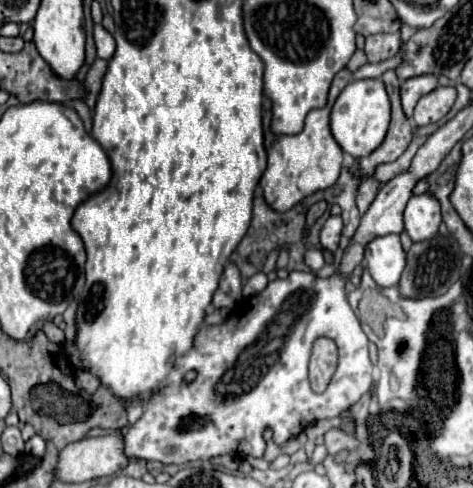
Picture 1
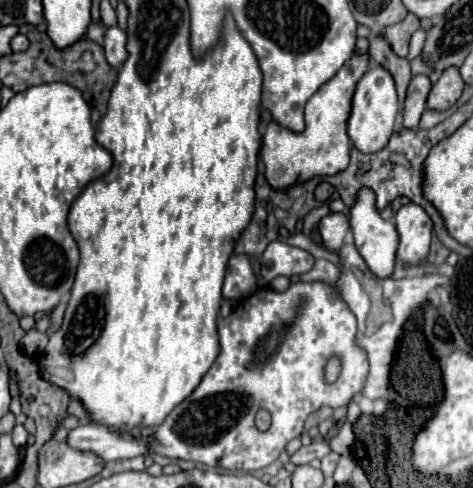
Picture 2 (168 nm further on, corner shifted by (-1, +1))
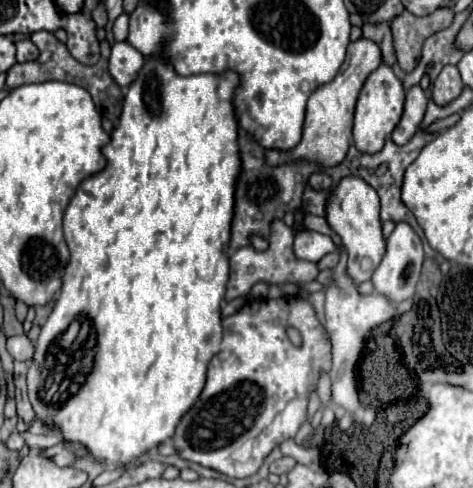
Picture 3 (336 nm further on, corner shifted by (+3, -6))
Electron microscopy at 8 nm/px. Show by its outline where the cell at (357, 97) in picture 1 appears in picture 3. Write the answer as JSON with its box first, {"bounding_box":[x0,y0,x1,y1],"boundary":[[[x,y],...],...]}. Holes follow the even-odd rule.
{"bounding_box":[354,63,404,153],"boundary":[[[382,63],[364,83],[358,103],[356,103],[356,117],[354,117],[354,143],[364,153],[378,153],[384,147],[384,141],[394,131],[402,117],[404,109],[404,85],[396,77],[394,69]]]}

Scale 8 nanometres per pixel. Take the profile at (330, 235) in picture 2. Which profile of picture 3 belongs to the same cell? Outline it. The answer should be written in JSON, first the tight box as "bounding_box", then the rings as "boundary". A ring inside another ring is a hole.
{"bounding_box":[294,231,343,263],"boundary":[[[300,231],[294,239],[294,255],[296,259],[314,261],[318,263],[328,253],[343,251],[342,246],[334,245],[334,241],[328,235],[316,233],[316,231]]]}

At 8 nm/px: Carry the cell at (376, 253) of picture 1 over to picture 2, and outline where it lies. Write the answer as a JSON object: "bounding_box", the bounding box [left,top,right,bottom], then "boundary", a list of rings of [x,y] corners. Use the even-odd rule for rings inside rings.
{"bounding_box":[350,188,400,278],"boundary":[[[362,188],[356,204],[350,210],[350,226],[354,232],[354,242],[362,258],[366,260],[368,268],[378,276],[378,278],[390,278],[396,266],[396,244],[400,242],[400,236],[396,232],[396,226],[392,220],[384,220],[376,208],[374,208],[374,192],[368,188]]]}

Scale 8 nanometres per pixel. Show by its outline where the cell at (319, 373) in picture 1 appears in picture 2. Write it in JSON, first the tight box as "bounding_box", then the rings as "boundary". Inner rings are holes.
{"bounding_box":[324,356,340,384],"boundary":[[[332,356],[332,360],[328,360],[328,364],[326,364],[326,368],[324,368],[324,378],[326,378],[328,384],[330,384],[332,380],[338,378],[338,374],[340,374],[340,358],[338,358],[338,356]]]}

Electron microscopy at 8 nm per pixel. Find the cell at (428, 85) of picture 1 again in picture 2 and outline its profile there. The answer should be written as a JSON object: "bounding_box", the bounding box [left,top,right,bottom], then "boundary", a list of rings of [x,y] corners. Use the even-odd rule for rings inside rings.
{"bounding_box":[404,74,432,128],"boundary":[[[418,74],[410,80],[408,86],[408,96],[404,102],[404,126],[406,128],[416,128],[420,122],[422,112],[426,110],[426,98],[432,88],[432,82],[426,74]]]}

